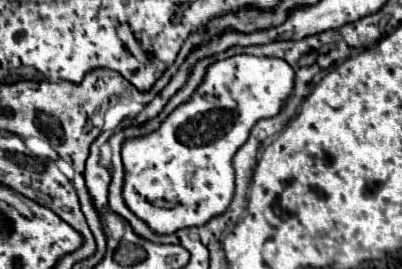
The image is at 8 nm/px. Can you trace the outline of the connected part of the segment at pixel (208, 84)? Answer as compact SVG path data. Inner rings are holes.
M242 53L212 63L204 73L204 81L192 93L192 97L186 103L178 105L156 131L126 139L122 143L122 163L126 169L122 197L128 209L158 235L170 235L184 227L198 227L212 217L222 215L234 195L234 153L246 143L248 133L256 121L280 113L286 97L292 93L292 87L294 69L282 59Z

